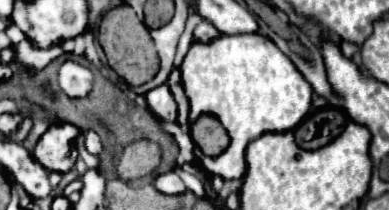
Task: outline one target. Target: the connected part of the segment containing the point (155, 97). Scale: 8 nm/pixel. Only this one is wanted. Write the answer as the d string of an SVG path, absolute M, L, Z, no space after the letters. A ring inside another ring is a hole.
M160 85L146 93L146 103L154 115L158 115L164 121L176 121L178 117L178 105L168 89L168 85Z

